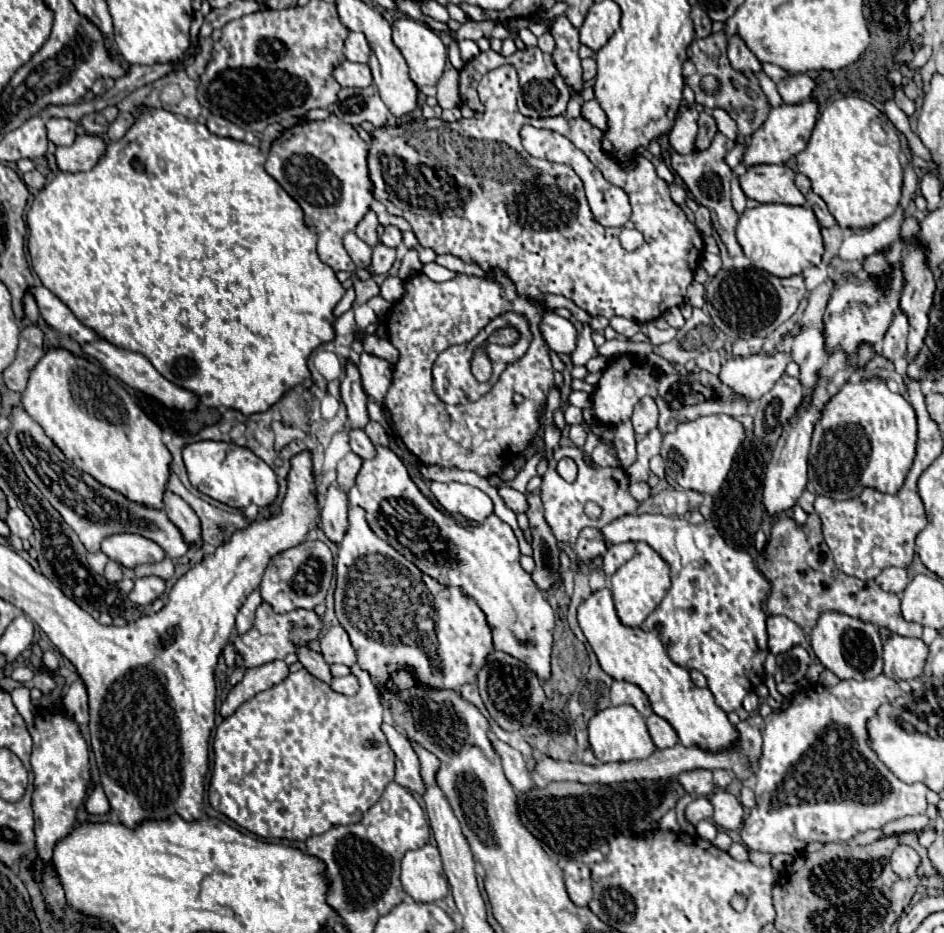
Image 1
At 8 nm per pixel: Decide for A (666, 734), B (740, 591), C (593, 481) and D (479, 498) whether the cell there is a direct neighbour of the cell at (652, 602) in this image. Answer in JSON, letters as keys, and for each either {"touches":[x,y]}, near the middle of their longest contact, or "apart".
{"A":"apart","B":{"touches":[669,576]},"C":"apart","D":"apart"}

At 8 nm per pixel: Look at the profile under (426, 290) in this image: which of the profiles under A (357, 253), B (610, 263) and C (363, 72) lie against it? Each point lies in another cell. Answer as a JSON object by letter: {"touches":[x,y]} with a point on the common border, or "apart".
{"A":"apart","B":{"touches":[510,281]},"C":"apart"}

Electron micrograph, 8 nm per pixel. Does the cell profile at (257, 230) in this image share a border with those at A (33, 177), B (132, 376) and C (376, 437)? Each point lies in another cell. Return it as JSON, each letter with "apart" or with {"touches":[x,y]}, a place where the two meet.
{"A":{"touches":[43,187]},"B":{"touches":[154,368]},"C":"apart"}

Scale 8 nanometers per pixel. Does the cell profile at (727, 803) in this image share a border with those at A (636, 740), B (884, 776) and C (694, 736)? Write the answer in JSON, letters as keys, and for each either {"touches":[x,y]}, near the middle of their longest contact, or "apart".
{"A":"apart","B":{"touches":[743,820]},"C":"apart"}

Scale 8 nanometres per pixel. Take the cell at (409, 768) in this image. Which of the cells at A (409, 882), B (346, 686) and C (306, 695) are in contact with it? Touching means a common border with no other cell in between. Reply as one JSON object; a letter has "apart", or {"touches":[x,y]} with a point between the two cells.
{"A":"apart","B":"apart","C":{"touches":[390,749]}}

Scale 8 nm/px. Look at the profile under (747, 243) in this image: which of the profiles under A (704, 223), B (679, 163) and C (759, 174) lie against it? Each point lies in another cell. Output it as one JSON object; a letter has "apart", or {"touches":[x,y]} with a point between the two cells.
{"A":"apart","B":{"touches":[736,236]},"C":{"touches":[784,203]}}

